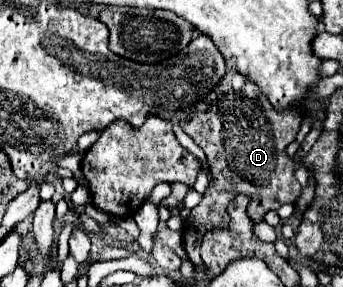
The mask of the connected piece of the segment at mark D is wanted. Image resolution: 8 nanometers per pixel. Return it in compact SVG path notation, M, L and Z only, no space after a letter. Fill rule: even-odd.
M246 81L240 91L226 91L216 105L208 107L208 111L180 121L186 135L190 135L206 153L210 173L214 177L214 183L204 191L202 201L190 211L182 231L184 249L194 265L202 263L200 243L204 233L218 227L218 223L226 223L226 205L238 193L254 195L248 207L248 215L254 219L254 223L264 221L268 211L276 211L284 203L296 203L302 187L294 177L294 161L288 157L286 147L296 139L300 123L302 113L296 107L276 111L268 97L264 97L260 87L256 87L252 81ZM212 213L216 215L216 221L212 221Z

